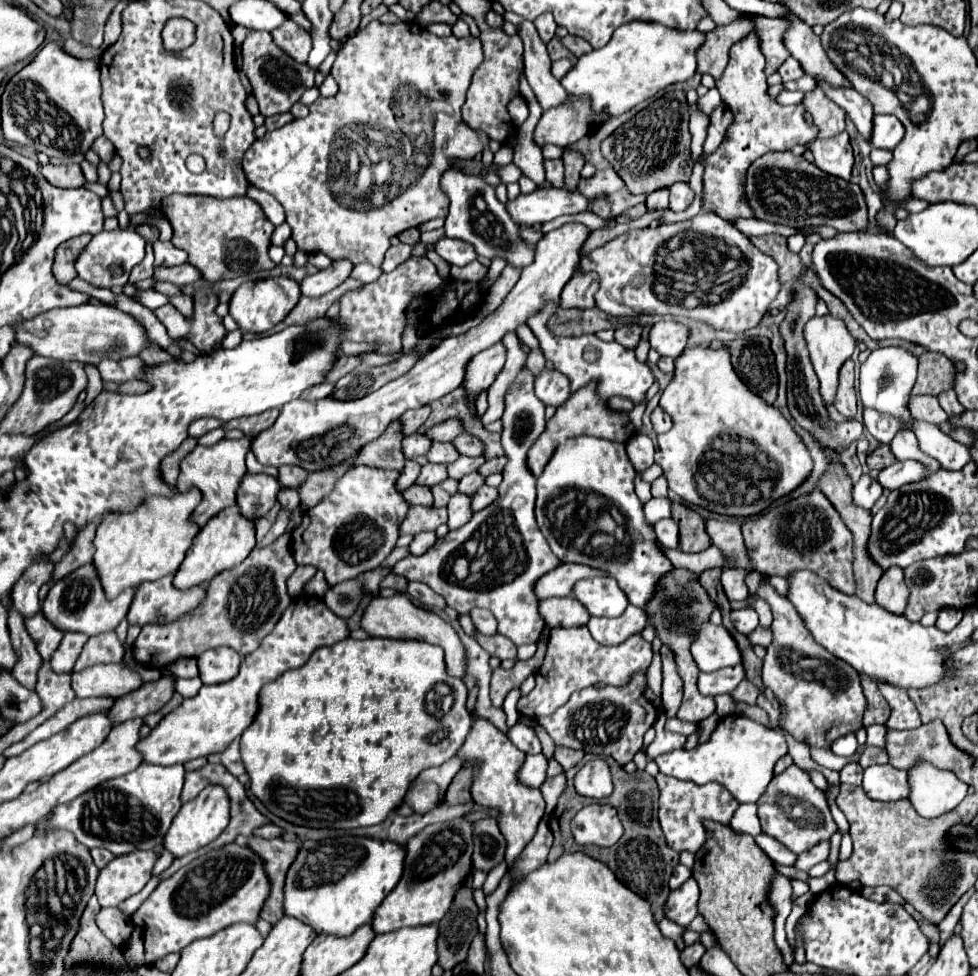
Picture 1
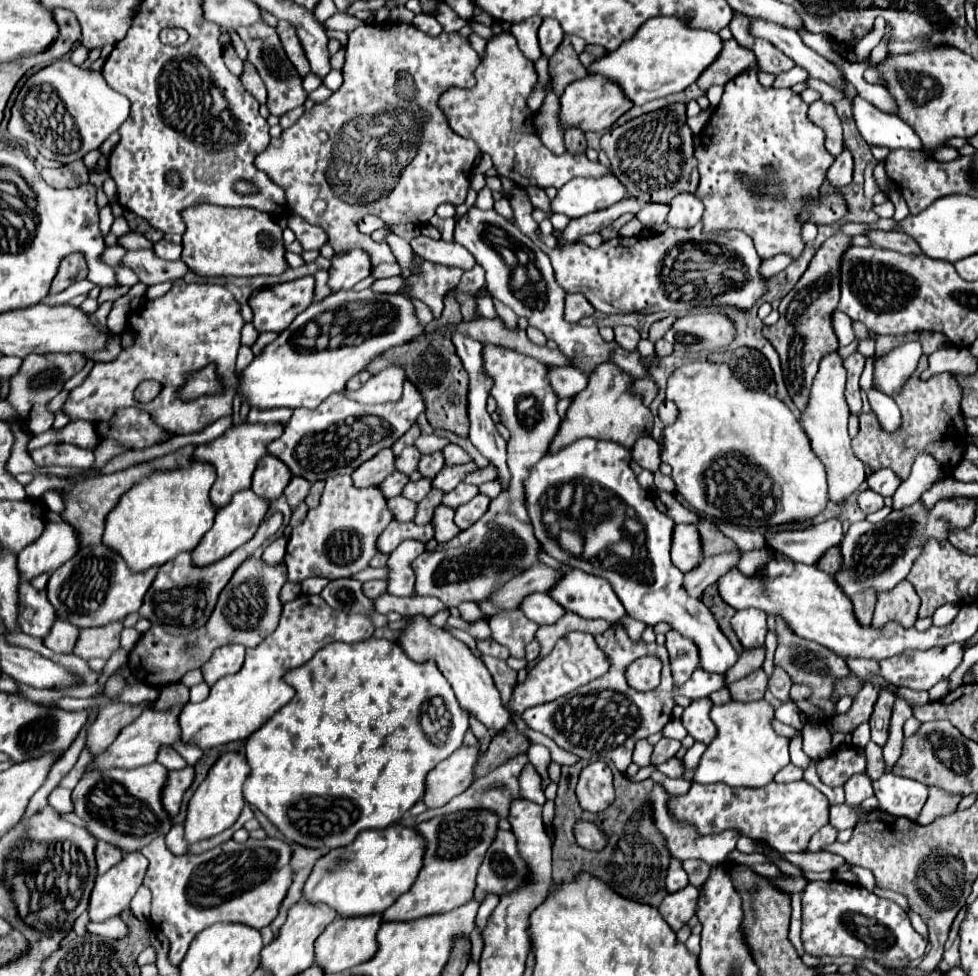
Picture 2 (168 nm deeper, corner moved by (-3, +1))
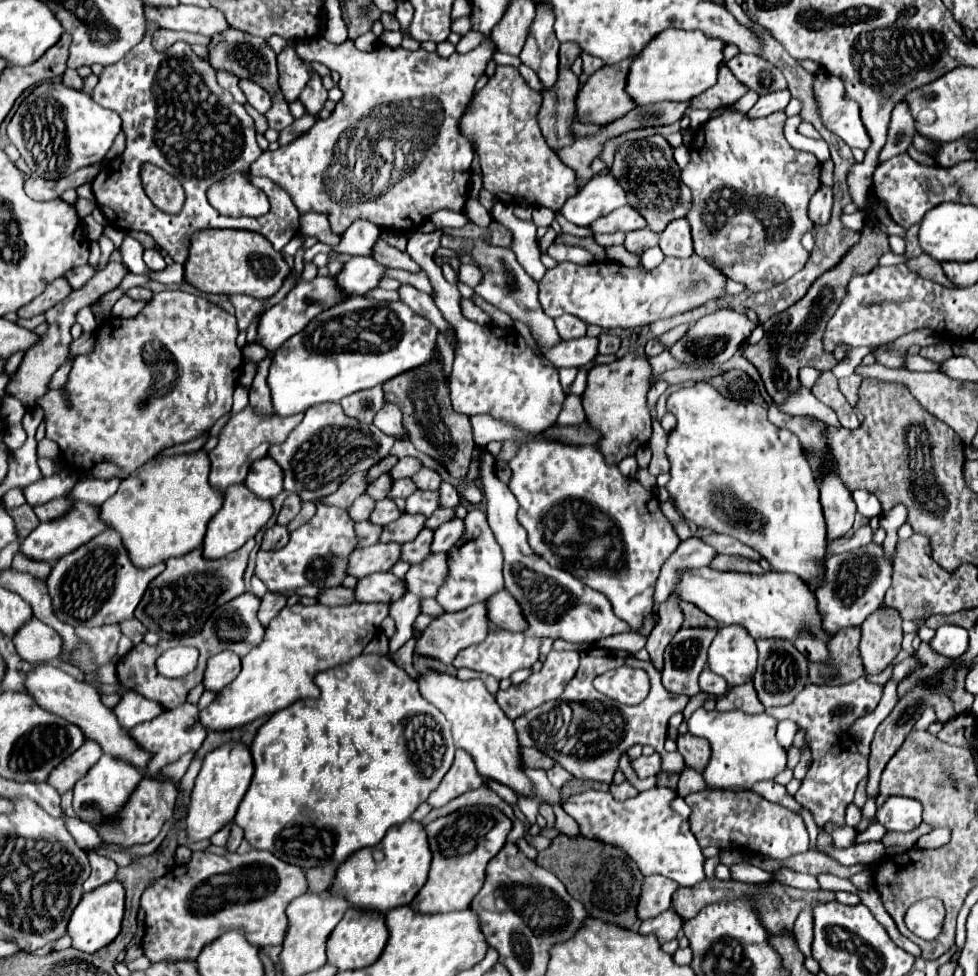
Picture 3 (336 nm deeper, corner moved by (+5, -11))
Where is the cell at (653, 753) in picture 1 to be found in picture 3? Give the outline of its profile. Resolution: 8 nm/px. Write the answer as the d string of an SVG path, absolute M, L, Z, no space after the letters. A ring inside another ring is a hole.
M655 752L651 756L641 756L635 762L631 762L633 770L637 772L639 778L649 778L649 776L657 776L661 772L661 756Z

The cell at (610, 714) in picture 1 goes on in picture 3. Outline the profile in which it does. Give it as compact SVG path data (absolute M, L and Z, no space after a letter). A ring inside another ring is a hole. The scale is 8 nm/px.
M589 648L581 652L581 666L567 690L553 702L537 706L535 710L519 716L515 720L515 730L521 746L533 746L539 752L553 758L575 778L591 778L599 782L611 782L613 774L619 768L621 756L635 744L651 744L657 752L663 754L663 770L681 772L684 758L678 752L665 752L664 742L667 738L667 722L673 714L683 712L689 702L685 694L673 694L663 688L661 672L653 662L637 660L633 654L625 654L609 648ZM619 666L643 668L651 678L651 692L639 706L623 706L605 694L593 688L593 678L605 674L607 670Z

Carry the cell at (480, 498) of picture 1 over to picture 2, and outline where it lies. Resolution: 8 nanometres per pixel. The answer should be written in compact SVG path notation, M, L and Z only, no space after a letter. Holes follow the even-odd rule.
M477 494L473 500L461 504L455 510L455 524L459 526L459 530L467 530L469 526L473 526L485 512L489 506L489 498L483 494Z

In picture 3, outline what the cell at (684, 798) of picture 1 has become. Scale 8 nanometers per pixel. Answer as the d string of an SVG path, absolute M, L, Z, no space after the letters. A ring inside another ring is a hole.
M701 790L685 796L687 806L691 808L691 832L697 836L701 848L717 846L743 848L751 854L763 854L769 858L791 858L795 854L809 850L809 834L801 814L765 800L753 790L727 792L727 790Z

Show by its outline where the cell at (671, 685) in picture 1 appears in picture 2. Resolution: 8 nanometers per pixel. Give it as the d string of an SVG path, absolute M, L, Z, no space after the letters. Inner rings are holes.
M677 630L667 632L667 650L671 656L671 670L675 684L683 684L699 668L699 648Z

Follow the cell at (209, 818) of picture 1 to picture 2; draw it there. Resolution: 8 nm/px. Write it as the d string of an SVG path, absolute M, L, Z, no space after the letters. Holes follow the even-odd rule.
M227 752L219 756L219 760L211 766L211 770L207 772L207 778L199 784L199 788L195 790L189 802L187 820L185 820L185 840L189 844L211 838L227 830L239 818L241 808L245 806L243 784L249 778L249 770L251 768L247 764L247 758L239 752Z

